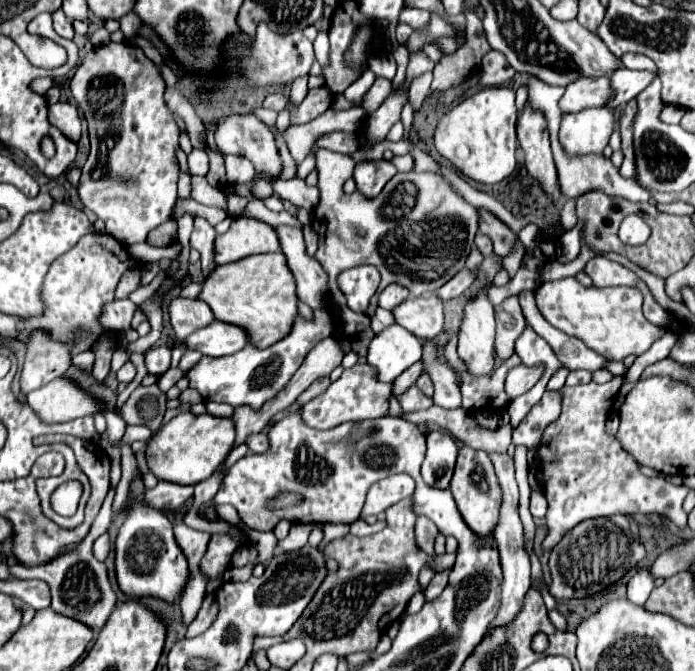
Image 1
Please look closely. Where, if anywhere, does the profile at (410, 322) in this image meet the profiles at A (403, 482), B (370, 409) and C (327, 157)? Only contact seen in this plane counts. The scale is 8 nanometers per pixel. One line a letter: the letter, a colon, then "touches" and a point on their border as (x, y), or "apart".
A: apart
B: apart
C: touches (421, 295)

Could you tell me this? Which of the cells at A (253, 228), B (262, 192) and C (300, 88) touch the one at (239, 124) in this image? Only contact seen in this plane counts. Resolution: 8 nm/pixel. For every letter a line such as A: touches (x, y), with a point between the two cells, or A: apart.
A: apart
B: touches (265, 179)
C: apart

